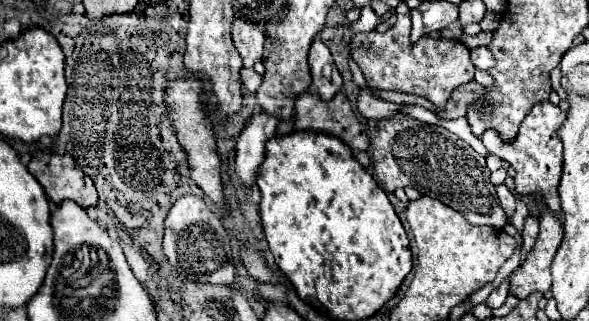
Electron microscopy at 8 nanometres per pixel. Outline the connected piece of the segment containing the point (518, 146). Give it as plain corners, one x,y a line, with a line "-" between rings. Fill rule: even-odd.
542,101
540,105
534,105
528,117
522,121
518,137
512,143
502,143
496,131
486,131
482,135
482,143
486,145
486,149
496,157
508,161
516,169
514,191
522,197
536,197
538,201
542,197
542,205
552,213
558,213
560,209
556,191
562,175
563,144
558,137
558,129
564,121
566,113
560,107
552,105
550,101

